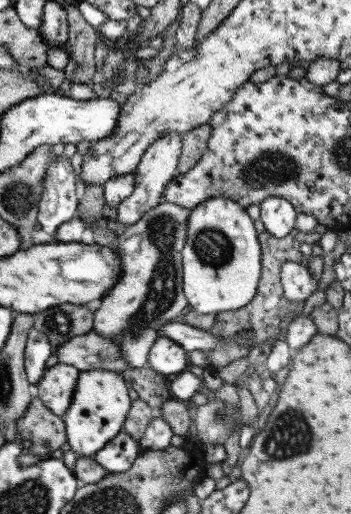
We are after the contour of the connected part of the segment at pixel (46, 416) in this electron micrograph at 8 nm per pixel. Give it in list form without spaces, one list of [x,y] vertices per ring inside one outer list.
[[[39,397],[30,401],[16,426],[19,437],[28,442],[27,450],[42,458],[68,441],[63,417],[47,409]]]

